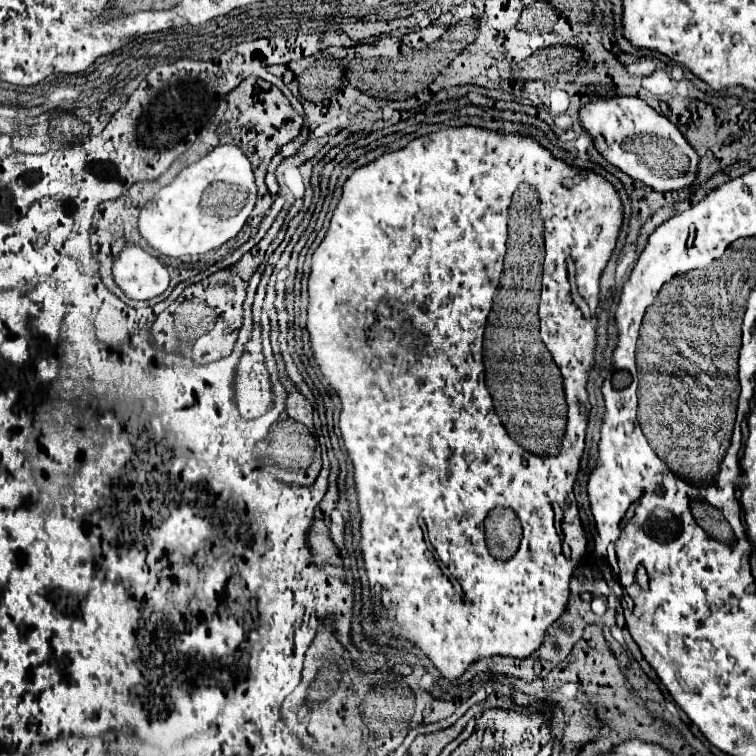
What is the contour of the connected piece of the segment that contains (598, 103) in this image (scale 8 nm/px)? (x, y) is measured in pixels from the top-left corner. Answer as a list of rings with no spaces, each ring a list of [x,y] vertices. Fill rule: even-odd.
[[[613,97],[613,99],[595,99],[581,107],[581,123],[591,133],[595,147],[603,153],[607,161],[617,165],[621,171],[625,171],[629,177],[643,181],[645,185],[653,187],[659,193],[667,191],[679,191],[679,189],[691,189],[697,173],[699,173],[699,153],[689,145],[685,135],[663,115],[659,115],[653,107],[649,107],[639,97]]]

